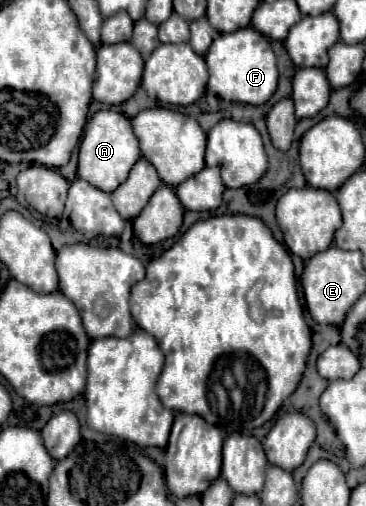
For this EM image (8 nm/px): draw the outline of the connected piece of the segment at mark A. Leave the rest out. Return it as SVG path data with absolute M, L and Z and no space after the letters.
M98 111L88 125L84 127L80 141L80 157L78 157L78 177L94 183L94 187L102 187L102 191L112 193L120 183L126 181L130 167L140 159L138 137L130 127L130 119L116 111Z

